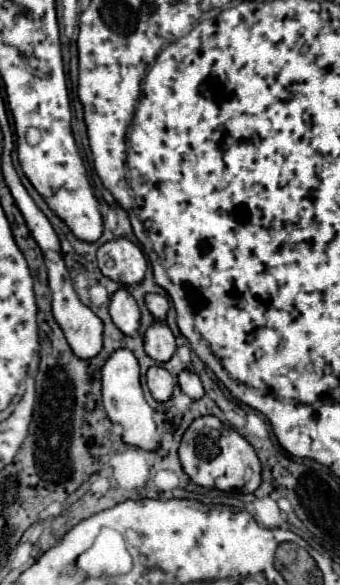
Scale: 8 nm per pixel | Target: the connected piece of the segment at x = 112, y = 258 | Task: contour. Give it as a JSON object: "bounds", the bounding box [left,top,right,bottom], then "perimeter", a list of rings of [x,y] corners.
{"bounds":[97,238,147,286],"perimeter":[[[119,238],[105,242],[97,250],[97,262],[103,276],[115,280],[121,286],[135,286],[145,278],[147,260],[131,240]]]}

